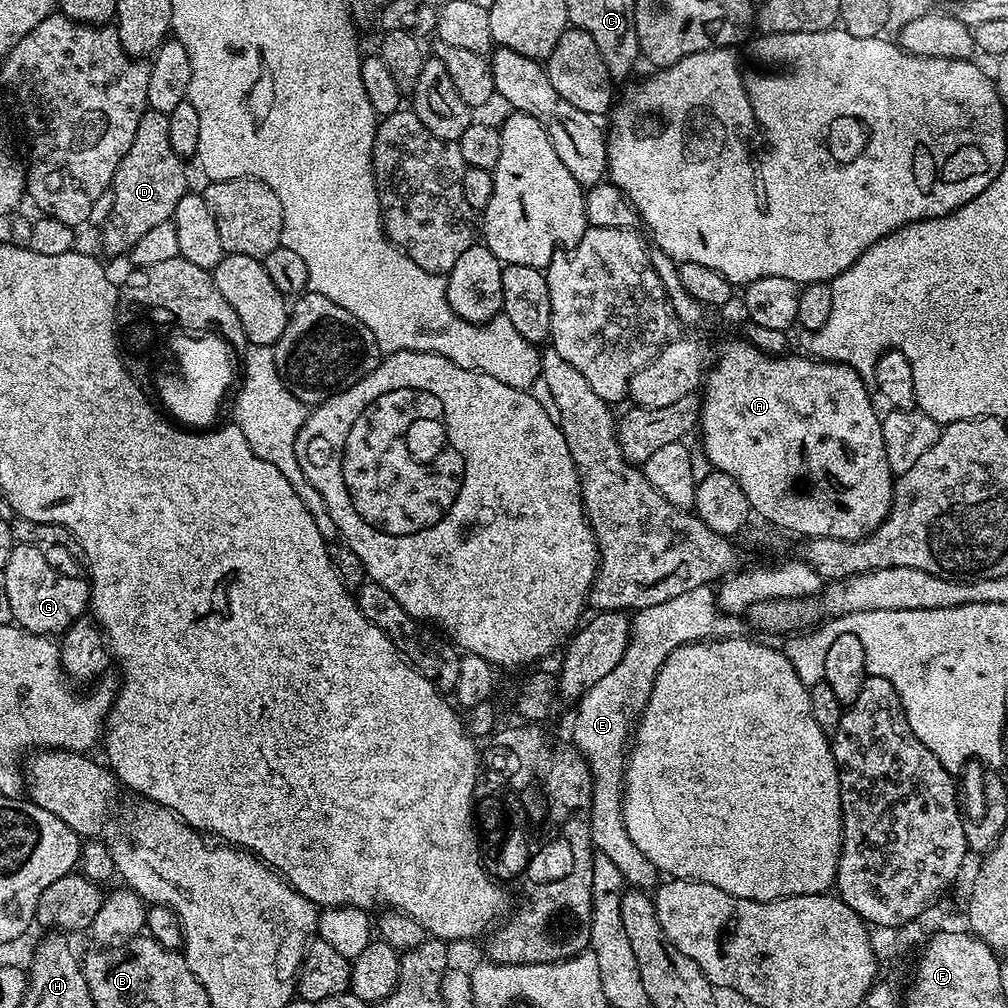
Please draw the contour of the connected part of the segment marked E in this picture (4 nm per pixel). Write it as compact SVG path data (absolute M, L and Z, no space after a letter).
M708 586L686 590L686 594L678 594L678 598L639 609L631 617L628 645L618 666L614 666L602 682L594 682L575 705L576 717L572 720L570 740L584 755L592 771L592 805L588 811L592 847L606 854L633 888L655 889L658 870L645 858L642 850L634 846L624 825L624 765L630 737L638 717L652 697L652 685L668 655L684 644L741 635L742 629L736 620L739 619L735 615L721 612L716 603L716 592Z

